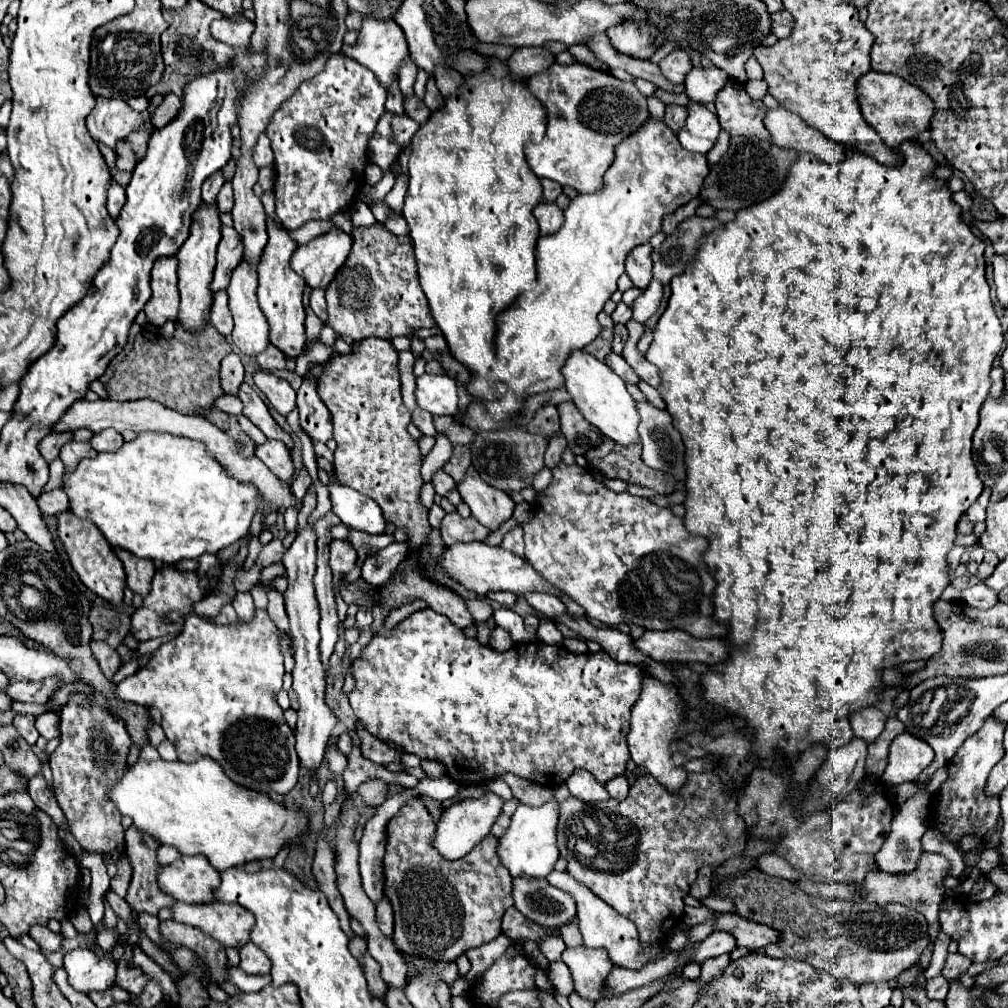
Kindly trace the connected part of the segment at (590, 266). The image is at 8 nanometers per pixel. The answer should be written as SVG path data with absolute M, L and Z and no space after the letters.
M652 116L632 136L624 138L616 146L614 154L616 158L604 174L604 186L594 194L576 196L564 210L562 228L556 234L538 238L536 286L530 292L522 292L518 300L502 312L502 316L498 316L498 360L494 362L490 376L506 388L516 386L526 390L526 396L530 396L564 386L560 370L572 350L586 348L600 334L598 314L602 312L606 300L618 290L616 282L624 274L624 260L628 252L634 246L648 242L660 230L664 214L672 214L692 198L698 198L702 180L710 172L706 156L686 152L666 122L662 118L654 120Z

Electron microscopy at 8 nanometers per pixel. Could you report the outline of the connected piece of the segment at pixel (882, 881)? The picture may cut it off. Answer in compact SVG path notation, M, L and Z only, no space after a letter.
M922 852L918 866L912 872L902 872L902 874L884 874L884 872L870 872L870 876L866 876L866 884L860 888L864 892L864 898L868 902L876 902L876 904L886 904L886 902L900 902L908 908L918 910L926 922L928 922L928 938L930 944L928 948L922 952L920 960L918 960L918 974L916 974L916 986L924 986L926 978L924 972L932 960L932 950L934 950L934 942L940 934L940 922L938 922L938 914L940 914L940 904L946 896L946 888L944 888L944 878L950 874L950 862L942 856L942 854L930 854L930 852Z

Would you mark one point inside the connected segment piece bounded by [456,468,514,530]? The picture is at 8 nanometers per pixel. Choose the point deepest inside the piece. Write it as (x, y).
(490, 506)

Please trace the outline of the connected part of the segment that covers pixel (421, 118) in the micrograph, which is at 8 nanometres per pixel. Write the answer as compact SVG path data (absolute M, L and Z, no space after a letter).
M418 98L404 100L404 108L406 108L406 116L410 116L412 120L416 120L418 124L424 124L430 118L430 110Z

